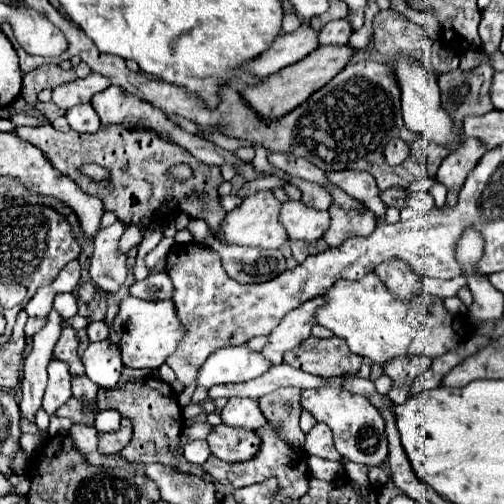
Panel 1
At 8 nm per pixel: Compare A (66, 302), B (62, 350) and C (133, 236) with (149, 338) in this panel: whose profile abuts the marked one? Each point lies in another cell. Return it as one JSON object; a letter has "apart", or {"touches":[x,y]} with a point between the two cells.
{"A":"apart","B":"apart","C":"apart"}

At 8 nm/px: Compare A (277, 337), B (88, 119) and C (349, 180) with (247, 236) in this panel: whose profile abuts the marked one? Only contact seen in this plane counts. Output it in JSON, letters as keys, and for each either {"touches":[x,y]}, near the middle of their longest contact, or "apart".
{"A":"apart","B":"apart","C":"apart"}

